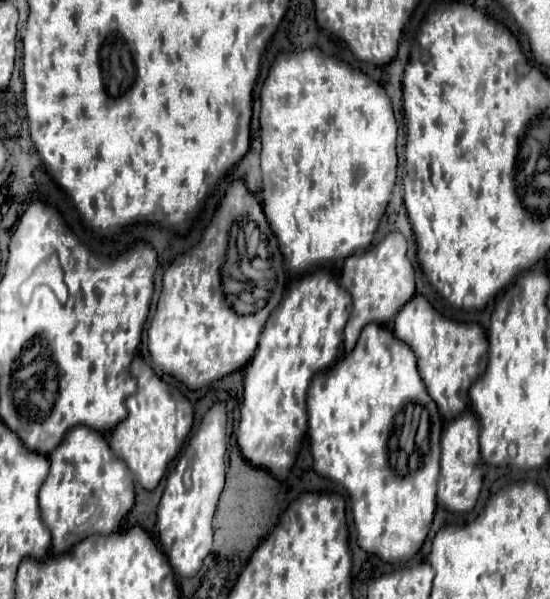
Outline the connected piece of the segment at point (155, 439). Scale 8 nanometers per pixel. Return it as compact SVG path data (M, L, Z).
M143 357L133 359L131 377L133 377L133 373L135 373L135 381L137 381L137 393L127 397L129 417L123 419L113 429L109 447L119 459L125 461L133 479L143 489L151 491L157 487L157 483L165 475L167 465L177 455L185 437L189 435L191 425L193 425L193 407L177 387L173 387L173 385L165 383L161 377L157 377L149 369L149 365L145 363Z

